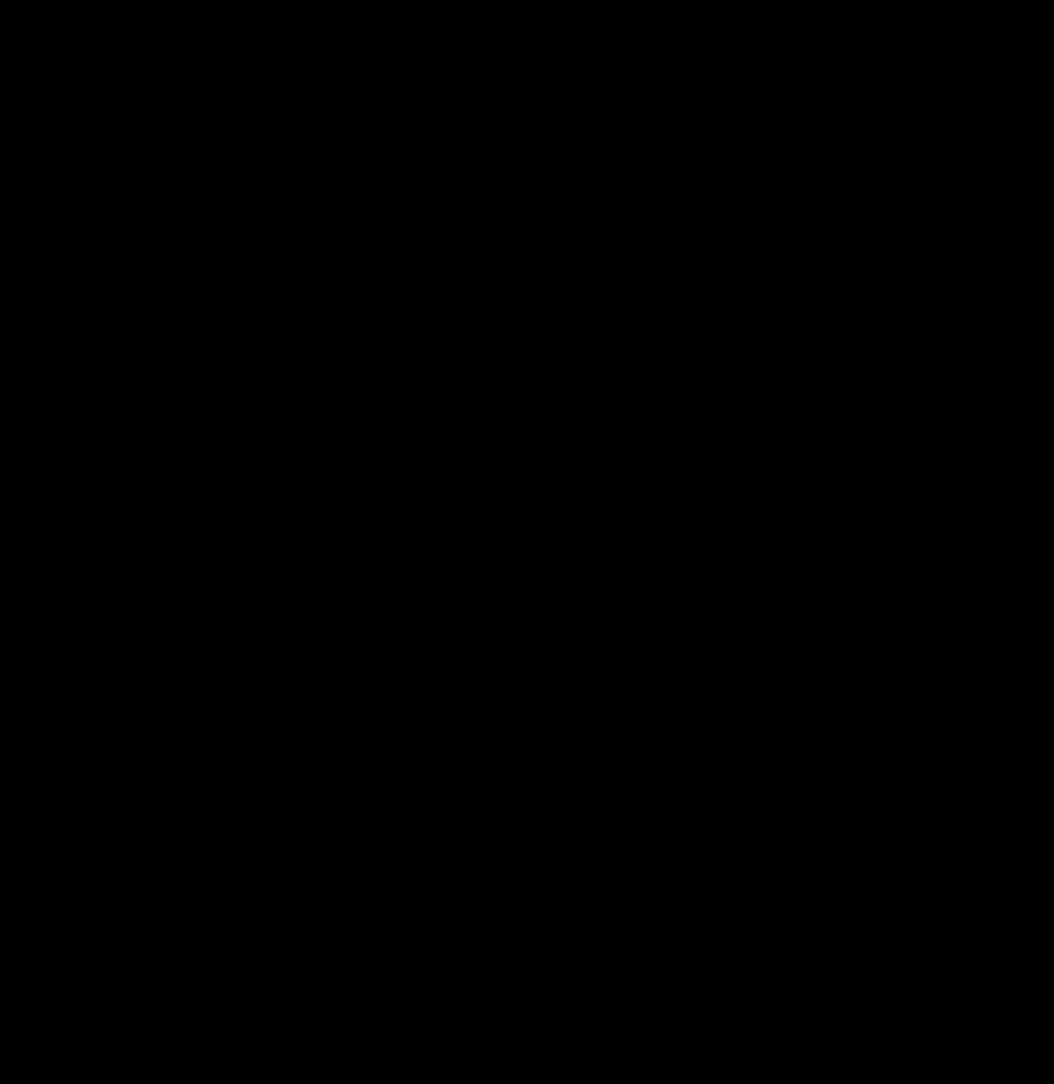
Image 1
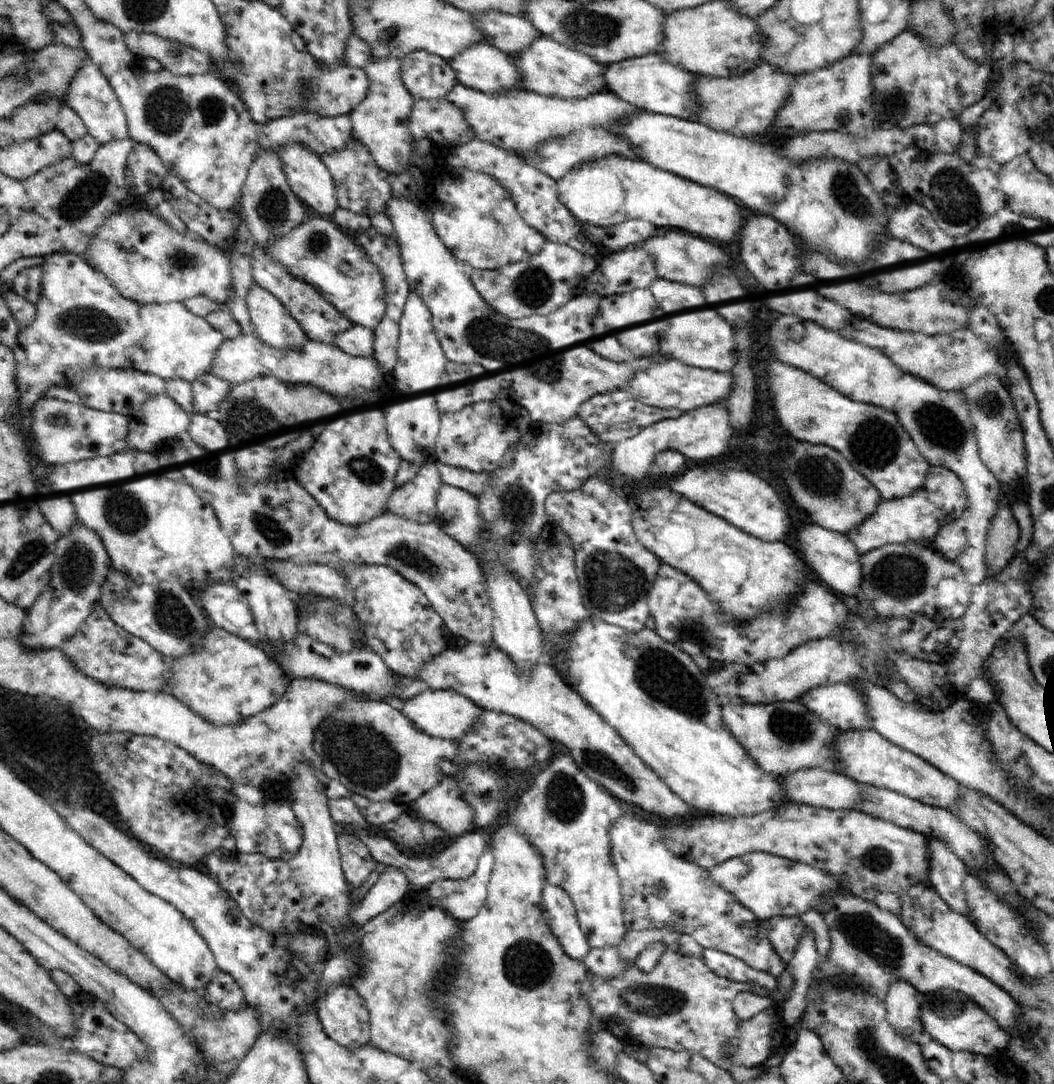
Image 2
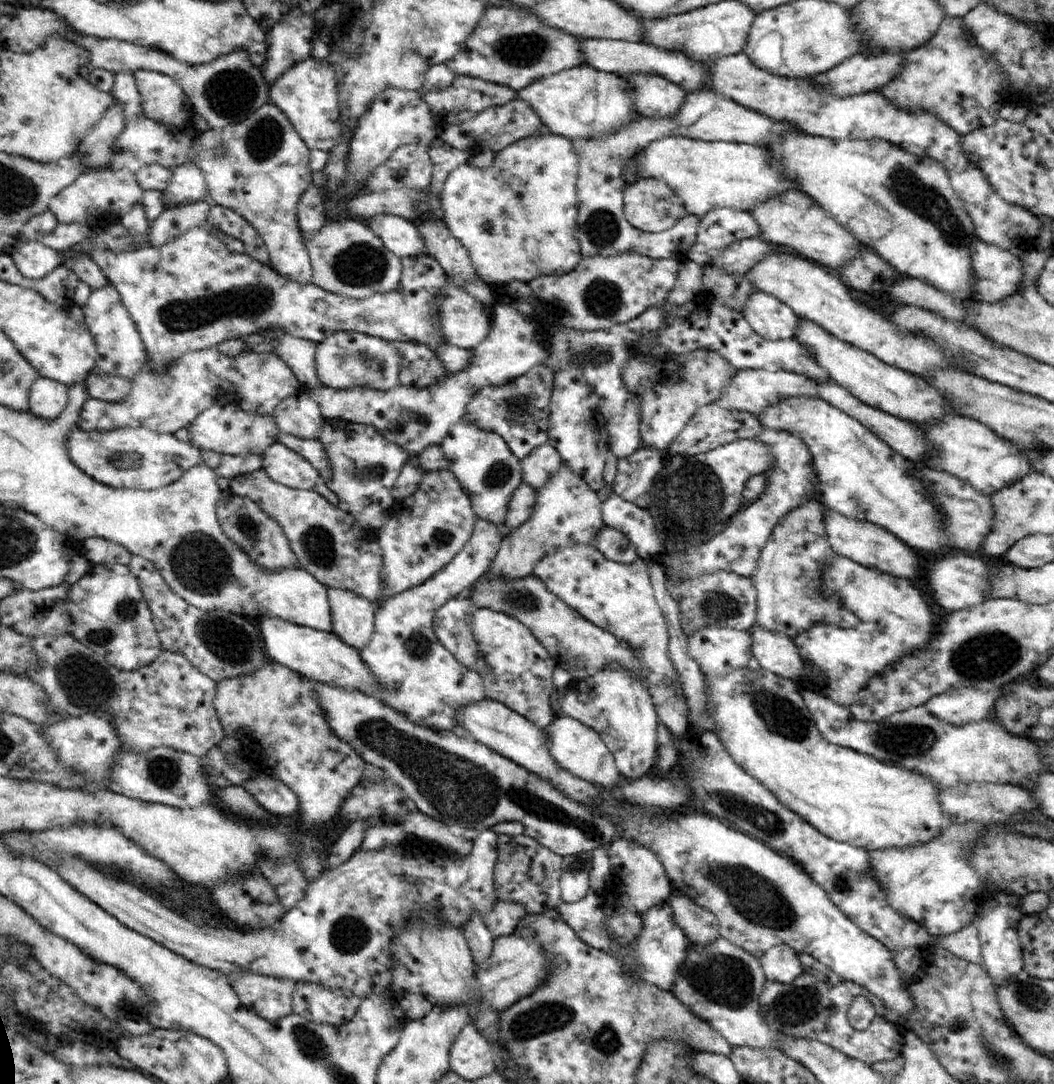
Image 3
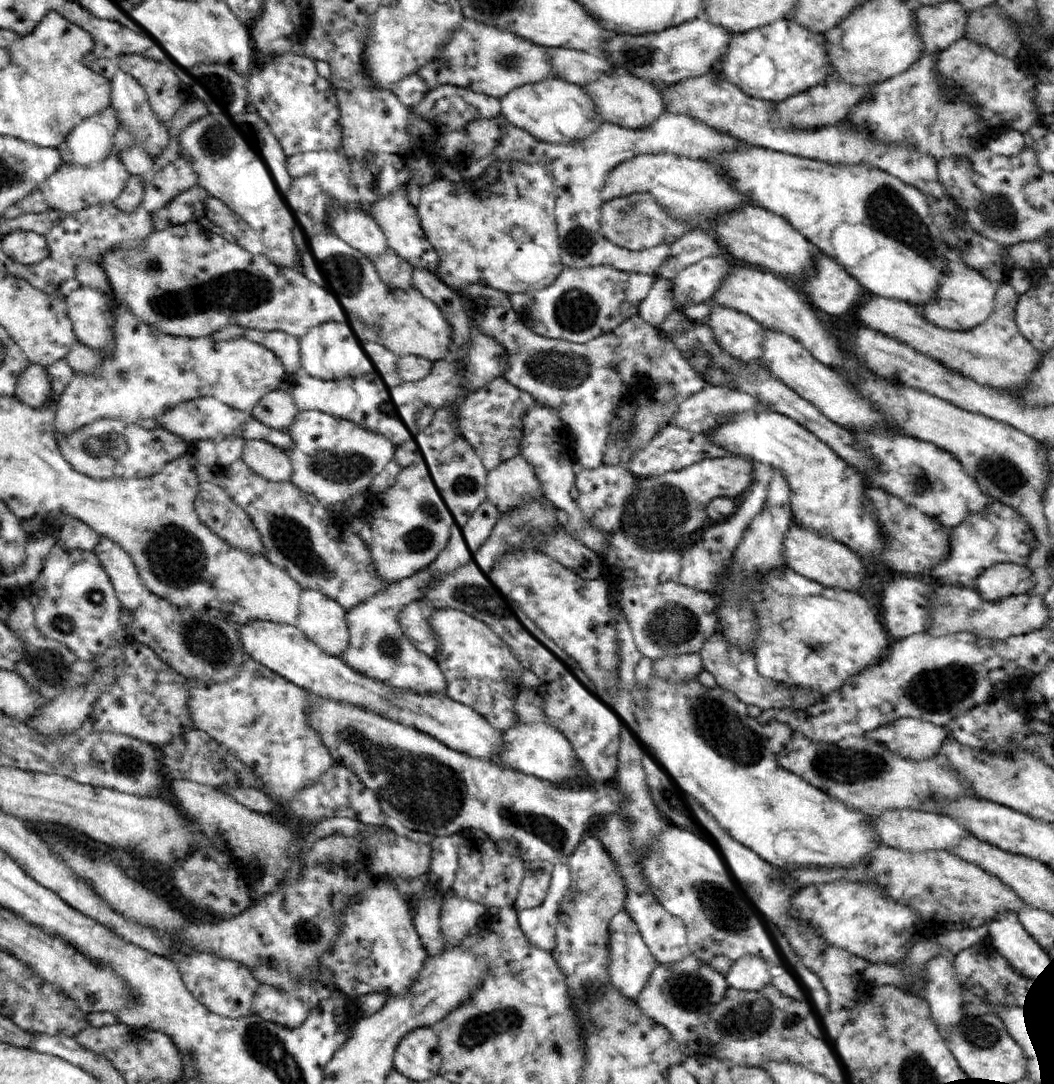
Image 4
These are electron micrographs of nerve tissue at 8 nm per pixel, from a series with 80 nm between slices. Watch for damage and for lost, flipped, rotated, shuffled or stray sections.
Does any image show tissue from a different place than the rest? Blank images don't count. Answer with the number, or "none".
none

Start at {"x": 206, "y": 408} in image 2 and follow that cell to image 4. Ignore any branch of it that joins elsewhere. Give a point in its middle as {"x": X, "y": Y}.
{"x": 276, "y": 410}

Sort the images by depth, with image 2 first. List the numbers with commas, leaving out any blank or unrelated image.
2, 4, 3

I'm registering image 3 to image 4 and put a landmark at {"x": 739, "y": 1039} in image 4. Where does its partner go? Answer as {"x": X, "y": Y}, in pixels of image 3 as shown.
{"x": 776, "y": 1028}

